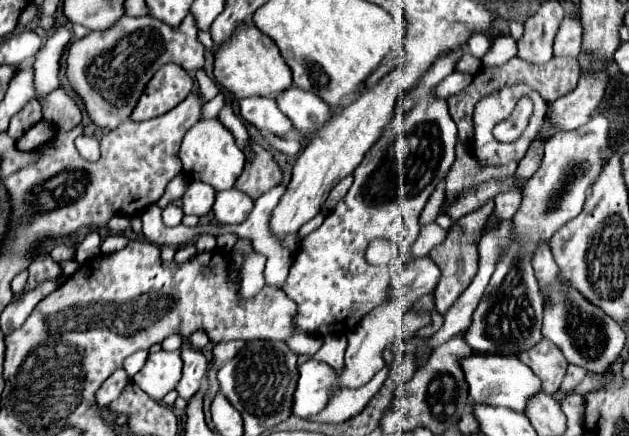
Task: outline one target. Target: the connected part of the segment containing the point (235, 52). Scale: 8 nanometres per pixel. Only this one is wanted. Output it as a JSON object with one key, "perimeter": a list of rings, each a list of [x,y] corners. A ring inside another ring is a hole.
{"perimeter":[[[248,22],[248,26],[240,26],[240,30],[236,30],[236,34],[232,34],[232,38],[228,38],[220,50],[214,50],[214,78],[236,98],[276,96],[278,92],[292,86],[290,68],[282,60],[276,44],[252,22]]]}

